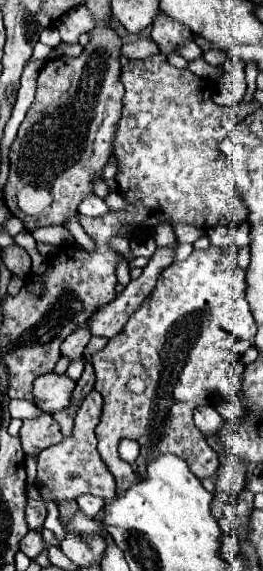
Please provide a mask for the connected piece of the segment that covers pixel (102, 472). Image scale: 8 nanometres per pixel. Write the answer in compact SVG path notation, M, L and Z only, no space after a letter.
M92 391L80 405L78 415L74 419L74 431L70 437L62 439L58 445L52 445L44 449L38 455L38 477L36 485L40 487L42 497L52 499L52 501L62 501L62 499L76 499L78 495L90 493L96 497L102 497L104 501L114 497L116 483L104 461L100 459L100 453L96 449L96 435L94 427L100 421L102 413L102 395L98 391Z

